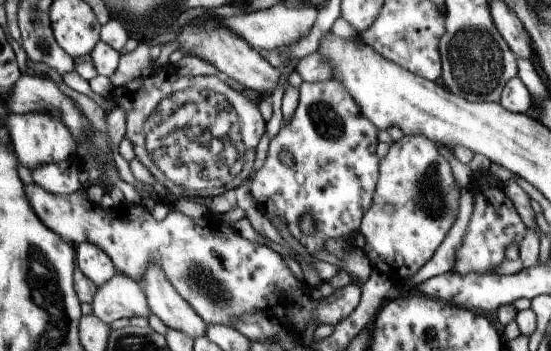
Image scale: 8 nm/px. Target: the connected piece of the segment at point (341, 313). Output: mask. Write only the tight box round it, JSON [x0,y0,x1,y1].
[23,184,360,330]

